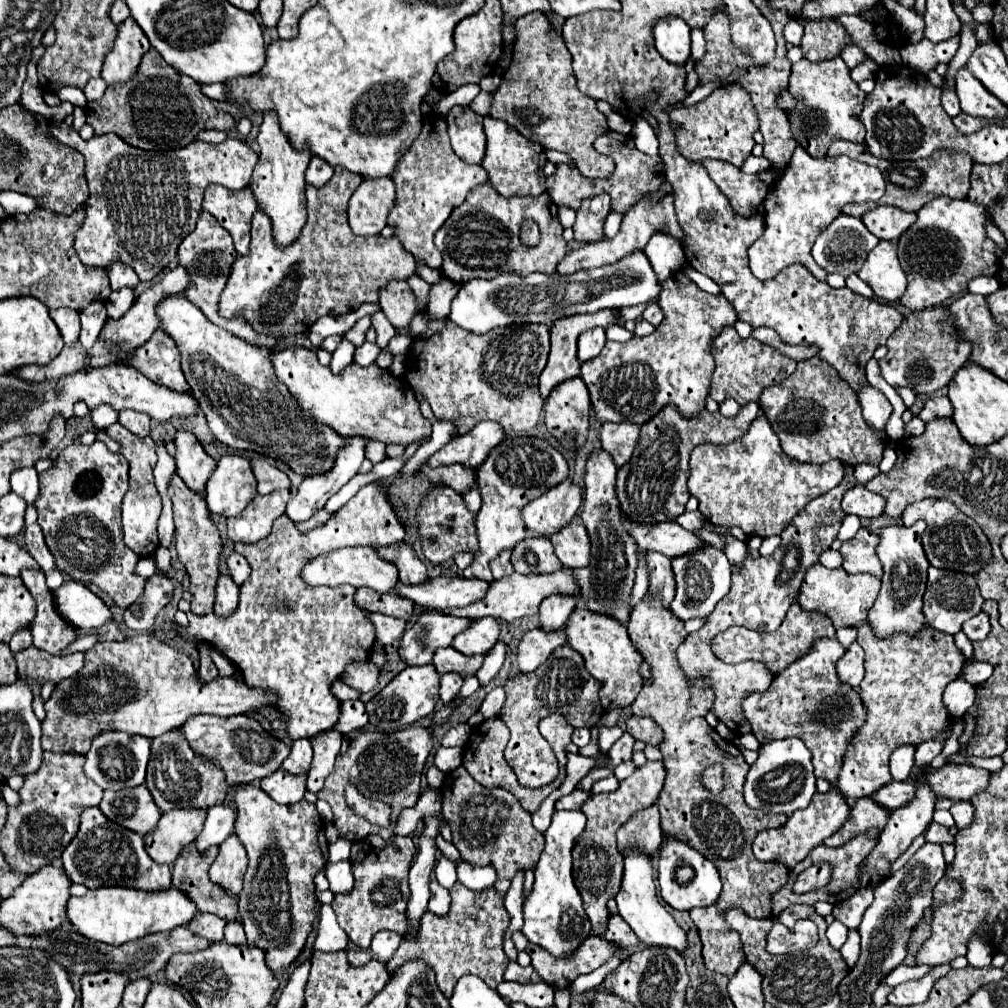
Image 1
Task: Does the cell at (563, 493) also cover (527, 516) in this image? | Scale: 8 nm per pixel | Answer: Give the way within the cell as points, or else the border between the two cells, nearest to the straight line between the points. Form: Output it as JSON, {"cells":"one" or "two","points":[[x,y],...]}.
{"cells":"one","points":[[545,503]]}

